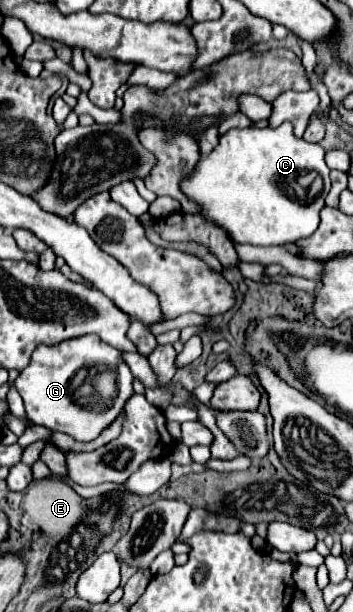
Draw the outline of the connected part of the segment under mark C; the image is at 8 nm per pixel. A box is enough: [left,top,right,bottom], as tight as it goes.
[182,123,330,245]

